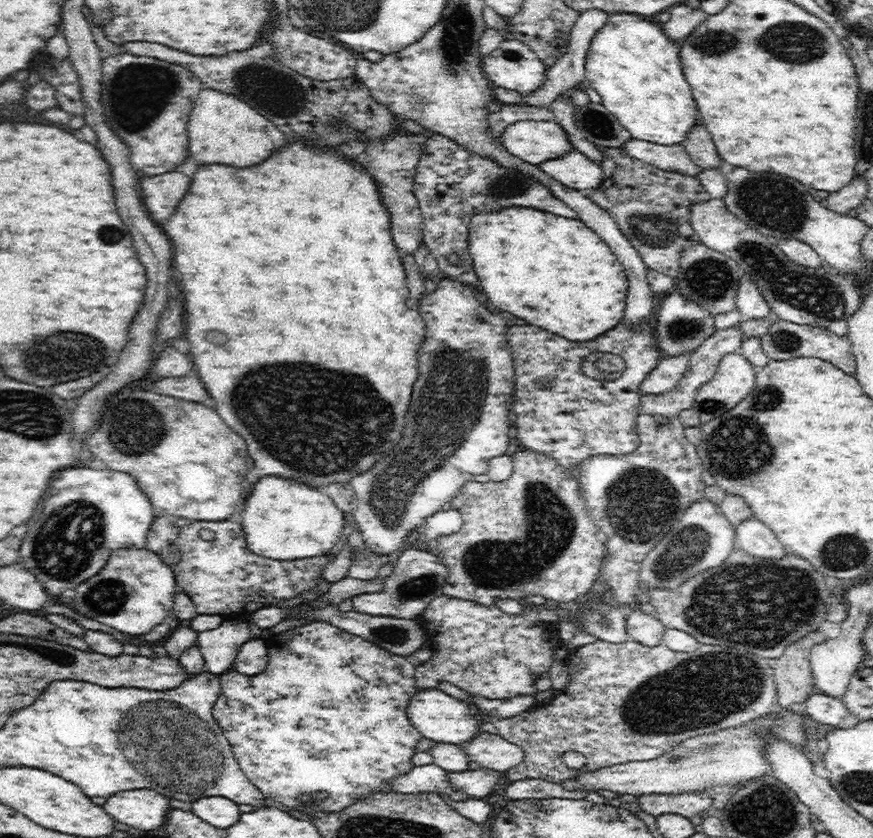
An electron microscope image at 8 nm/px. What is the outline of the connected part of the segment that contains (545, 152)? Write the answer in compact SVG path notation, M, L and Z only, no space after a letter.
M518 120L502 132L500 140L508 152L533 165L564 156L573 148L556 120Z

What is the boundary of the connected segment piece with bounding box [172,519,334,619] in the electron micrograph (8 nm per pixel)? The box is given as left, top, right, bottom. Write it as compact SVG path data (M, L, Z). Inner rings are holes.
M222 520L194 521L188 526L179 528L177 547L180 551L179 563L174 566L178 589L186 592L194 601L198 614L219 614L223 618L246 618L247 615L262 606L270 606L272 602L302 595L313 590L324 566L334 557L322 555L309 559L291 561L270 560L264 556L256 556L246 548L243 528L238 522ZM212 530L216 537L212 541L203 540L198 532Z

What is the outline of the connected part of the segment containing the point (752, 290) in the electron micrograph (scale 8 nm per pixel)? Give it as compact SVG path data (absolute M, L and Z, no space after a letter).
M743 275L739 282L739 289L736 295L736 309L740 312L742 321L770 316L770 308L766 299L762 297L760 289L750 276Z

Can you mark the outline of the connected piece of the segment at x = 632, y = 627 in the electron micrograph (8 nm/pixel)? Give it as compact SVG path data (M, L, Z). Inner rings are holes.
M638 607L627 613L626 630L629 639L638 641L644 646L652 648L660 644L665 628L656 614L646 614Z

